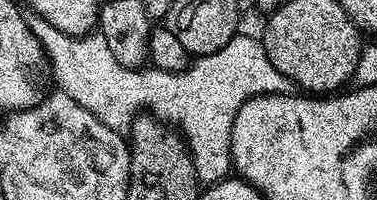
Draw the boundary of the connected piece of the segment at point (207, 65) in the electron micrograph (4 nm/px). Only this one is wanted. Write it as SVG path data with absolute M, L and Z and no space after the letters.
M30 17L29 34L41 41L49 60L52 81L60 93L87 108L107 128L128 131L138 114L148 112L176 128L184 138L197 169L197 181L212 184L230 177L233 157L229 151L231 128L239 108L260 94L292 94L293 82L267 60L260 37L238 32L219 52L202 54L178 74L152 68L133 69L115 60L99 32L74 36L59 32L47 20Z

